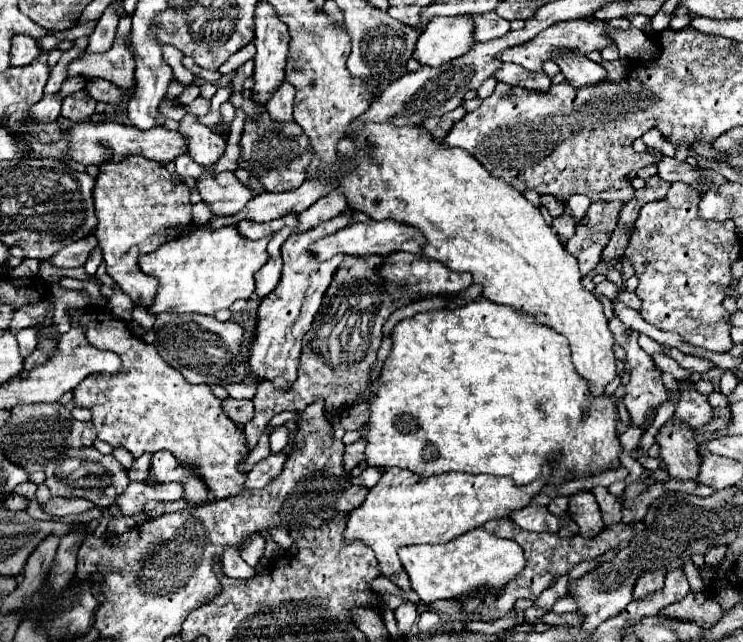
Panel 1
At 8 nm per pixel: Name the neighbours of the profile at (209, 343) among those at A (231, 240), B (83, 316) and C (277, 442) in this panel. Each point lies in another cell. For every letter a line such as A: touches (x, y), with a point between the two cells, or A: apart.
A: touches (185, 314)
B: touches (176, 369)
C: apart

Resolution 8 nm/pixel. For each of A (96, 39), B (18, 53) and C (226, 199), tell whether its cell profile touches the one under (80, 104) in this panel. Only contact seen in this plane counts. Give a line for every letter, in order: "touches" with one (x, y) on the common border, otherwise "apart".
A: apart
B: apart
C: apart

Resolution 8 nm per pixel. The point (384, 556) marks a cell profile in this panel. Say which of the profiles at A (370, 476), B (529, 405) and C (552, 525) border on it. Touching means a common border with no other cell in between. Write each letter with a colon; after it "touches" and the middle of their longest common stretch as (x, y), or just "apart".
A: touches (377, 481)
B: touches (488, 473)
C: touches (519, 509)

